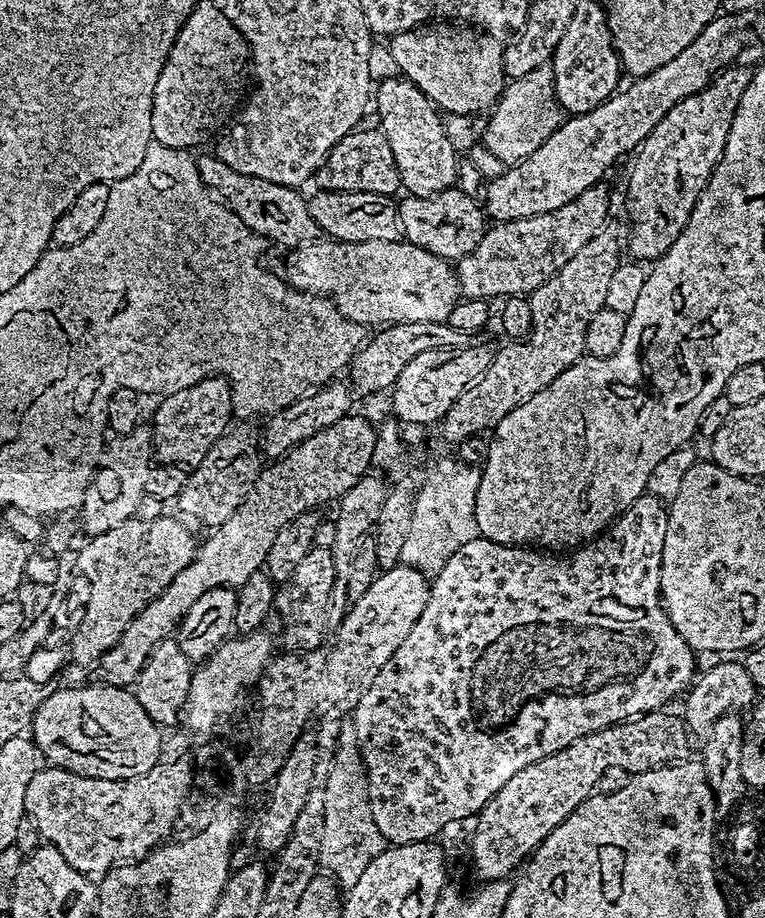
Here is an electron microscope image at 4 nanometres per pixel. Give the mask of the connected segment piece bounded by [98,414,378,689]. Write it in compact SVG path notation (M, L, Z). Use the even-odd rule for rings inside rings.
M356 415L343 416L338 422L334 422L334 426L326 426L326 430L318 430L318 434L314 434L314 438L306 438L306 442L302 442L294 450L287 452L280 460L271 461L261 471L250 494L246 494L242 506L238 506L238 510L234 510L234 514L230 514L230 518L226 518L226 522L222 522L217 528L213 528L207 533L208 541L205 544L203 541L197 547L196 557L190 562L190 566L186 566L186 570L182 570L178 574L178 578L174 578L174 582L170 582L170 586L158 598L151 600L132 619L130 626L126 626L119 642L101 658L98 671L100 671L99 679L103 683L123 689L135 685L138 674L144 663L150 658L152 651L177 631L181 620L194 602L198 602L198 598L202 594L214 590L216 587L238 590L242 586L242 582L246 582L246 578L250 578L250 574L261 571L267 565L270 546L273 544L278 530L282 530L282 526L286 526L286 522L298 518L303 512L319 509L319 504L324 504L327 500L339 501L340 497L346 495L362 477L369 474L368 463L371 462L372 455L378 452L378 432L374 424L372 428L371 422L366 417Z

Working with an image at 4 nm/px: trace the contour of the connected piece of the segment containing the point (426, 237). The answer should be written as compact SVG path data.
M457 186L442 190L433 196L405 195L399 201L400 231L409 244L430 250L430 254L441 256L449 262L458 262L478 242L482 242L486 231L486 213L477 198L467 196Z

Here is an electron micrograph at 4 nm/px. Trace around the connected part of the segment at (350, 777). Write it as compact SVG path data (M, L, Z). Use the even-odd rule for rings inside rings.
M346 726L341 731L334 768L323 788L326 798L326 831L320 862L345 889L350 890L358 878L362 878L366 866L370 866L370 862L374 862L374 858L378 858L378 854L386 847L386 837L378 830L370 810L368 773L364 770L364 753L355 727Z

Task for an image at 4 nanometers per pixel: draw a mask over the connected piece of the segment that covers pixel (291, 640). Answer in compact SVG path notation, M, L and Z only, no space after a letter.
M317 546L306 554L298 570L285 584L276 590L275 615L280 615L280 628L284 631L285 649L293 653L313 652L325 643L327 633L327 608L330 606L331 591L334 589L335 558L331 547Z

